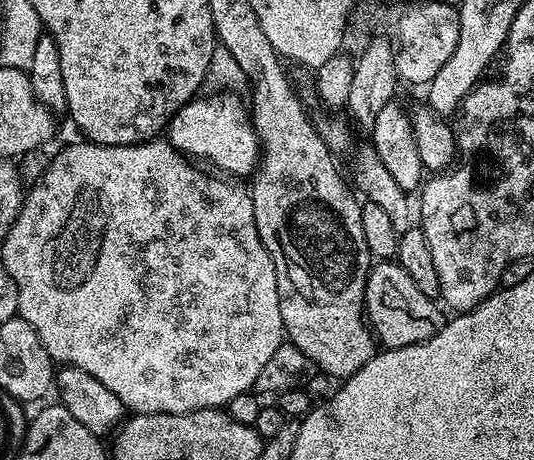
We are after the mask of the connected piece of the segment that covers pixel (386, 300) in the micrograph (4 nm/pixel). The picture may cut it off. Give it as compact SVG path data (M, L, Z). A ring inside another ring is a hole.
M381 260L369 267L364 291L364 314L368 327L384 348L414 346L434 338L434 334L438 334L446 323L446 316L440 313L439 307L441 305L433 297L422 294L422 290L414 286L410 274L406 274L400 264Z

